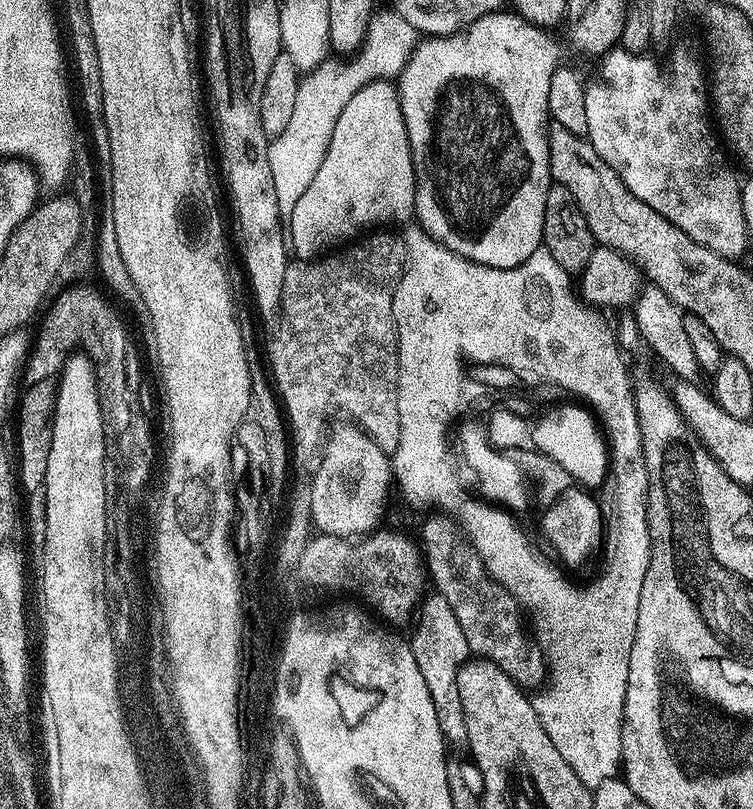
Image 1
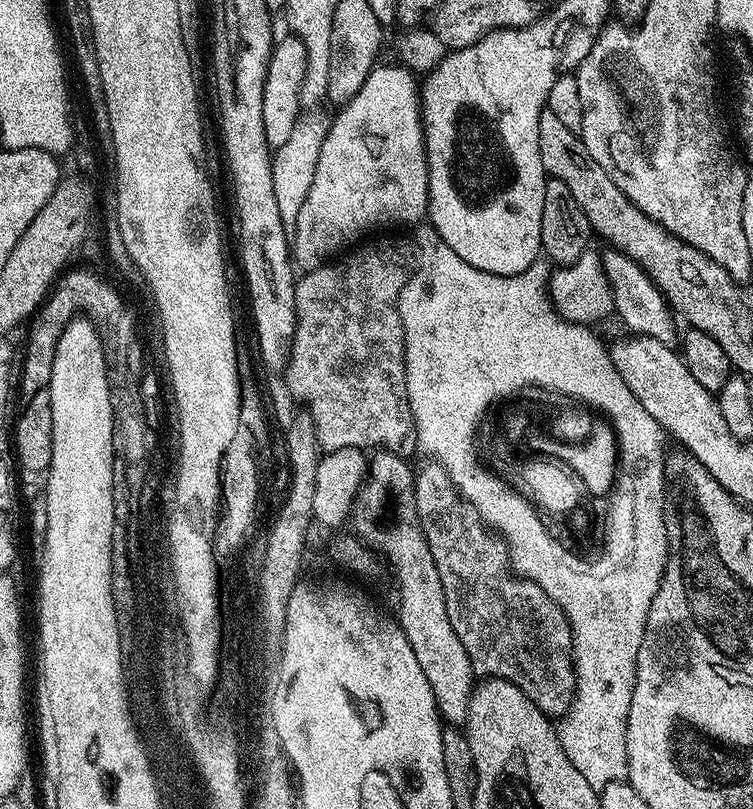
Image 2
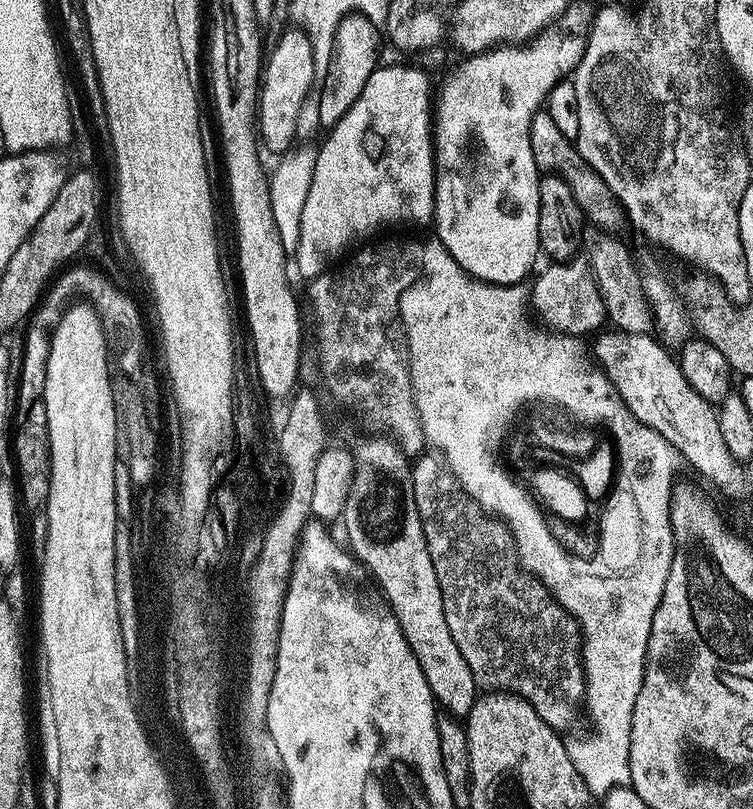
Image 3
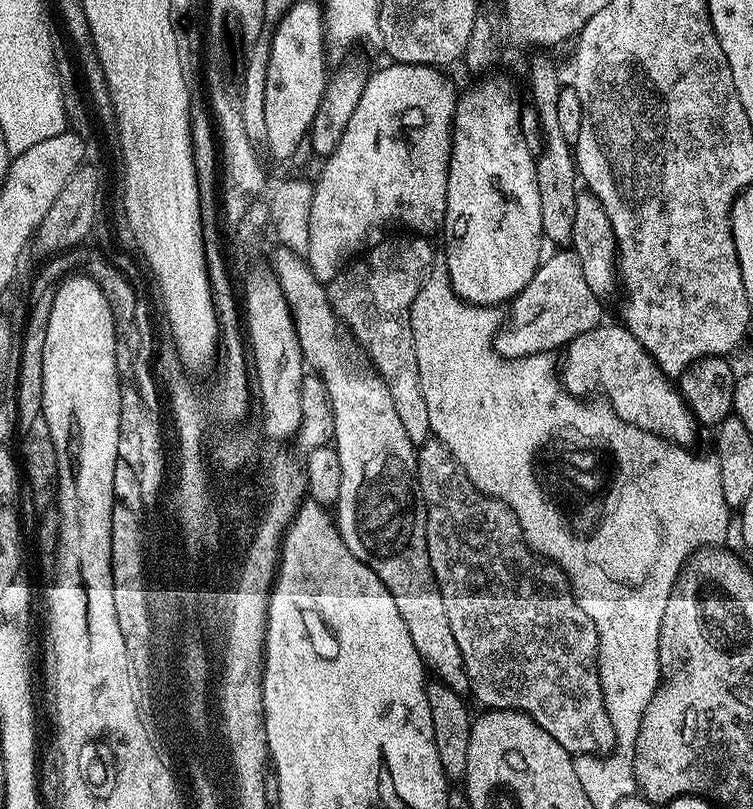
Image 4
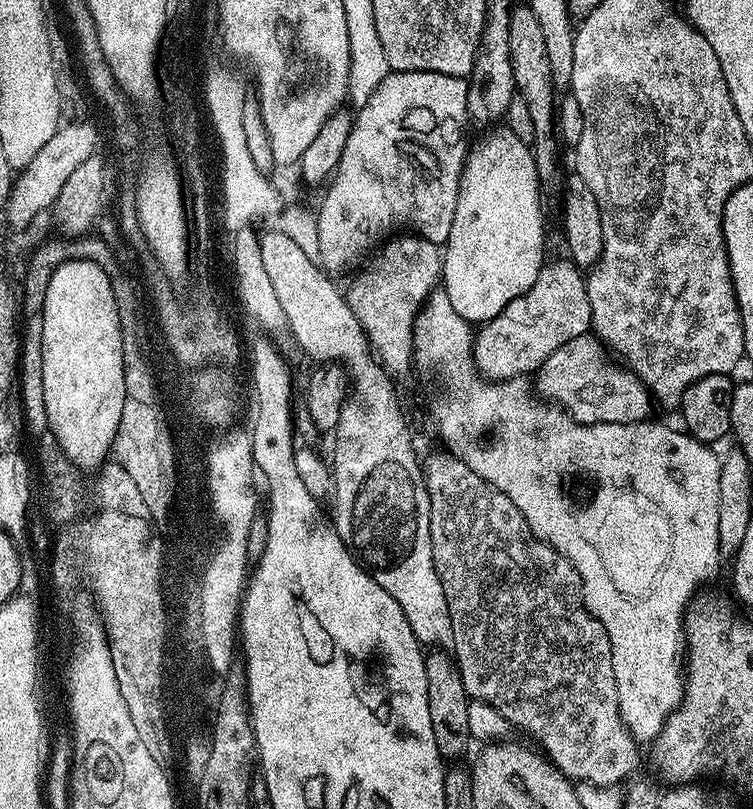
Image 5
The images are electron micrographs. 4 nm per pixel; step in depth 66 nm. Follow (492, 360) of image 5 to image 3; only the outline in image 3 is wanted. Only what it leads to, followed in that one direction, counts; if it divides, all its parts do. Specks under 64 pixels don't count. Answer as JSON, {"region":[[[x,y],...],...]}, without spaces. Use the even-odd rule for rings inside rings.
{"region":[[[578,254],[569,261],[557,261],[537,278],[530,288],[530,306],[546,324],[547,329],[561,335],[581,337],[597,333],[607,321],[601,294],[588,267],[585,255]]]}

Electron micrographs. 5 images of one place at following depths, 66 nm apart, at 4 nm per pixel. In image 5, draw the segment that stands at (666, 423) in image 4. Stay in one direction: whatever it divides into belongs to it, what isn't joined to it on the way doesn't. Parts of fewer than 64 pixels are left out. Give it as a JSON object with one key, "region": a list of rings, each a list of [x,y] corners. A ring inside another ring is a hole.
{"region":[[[595,335],[571,338],[542,361],[534,376],[535,391],[545,401],[555,402],[580,424],[640,424],[647,421],[644,419],[654,409],[647,386],[627,368],[619,363],[611,364],[608,359],[609,353]]]}

